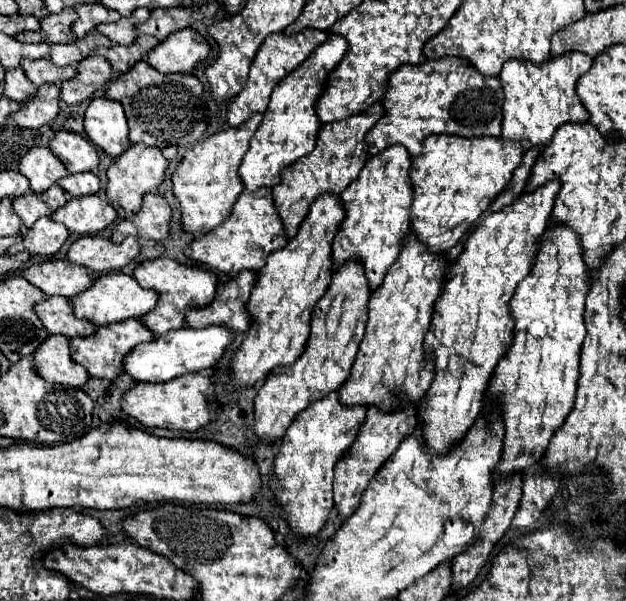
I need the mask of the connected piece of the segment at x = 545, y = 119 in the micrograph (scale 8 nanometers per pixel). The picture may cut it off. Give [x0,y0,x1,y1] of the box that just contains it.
[501,52,593,152]

